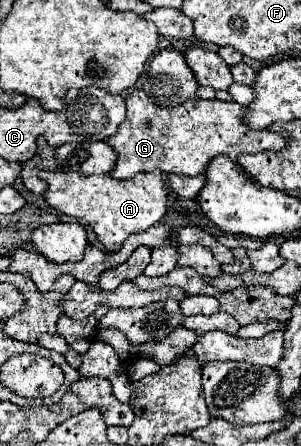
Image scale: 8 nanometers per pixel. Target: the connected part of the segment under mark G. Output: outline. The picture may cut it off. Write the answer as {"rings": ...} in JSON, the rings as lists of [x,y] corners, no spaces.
{"rings":[[[132,91],[126,97],[126,119],[124,123],[118,127],[116,135],[108,137],[106,143],[118,151],[116,155],[116,167],[110,171],[110,175],[114,179],[130,179],[136,173],[142,171],[154,171],[160,169],[162,173],[176,173],[176,175],[200,175],[204,173],[208,161],[214,155],[228,155],[232,161],[236,161],[236,157],[240,153],[260,153],[260,151],[280,151],[284,147],[284,139],[280,139],[278,133],[268,133],[268,131],[252,131],[248,129],[248,125],[244,123],[244,111],[246,107],[238,105],[238,103],[226,103],[226,101],[188,101],[176,107],[160,107],[152,101],[146,99],[144,91]]]}

